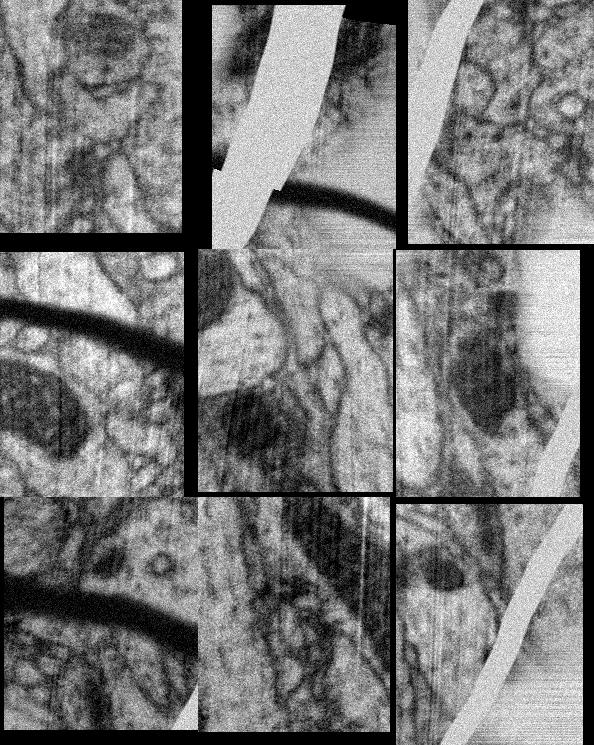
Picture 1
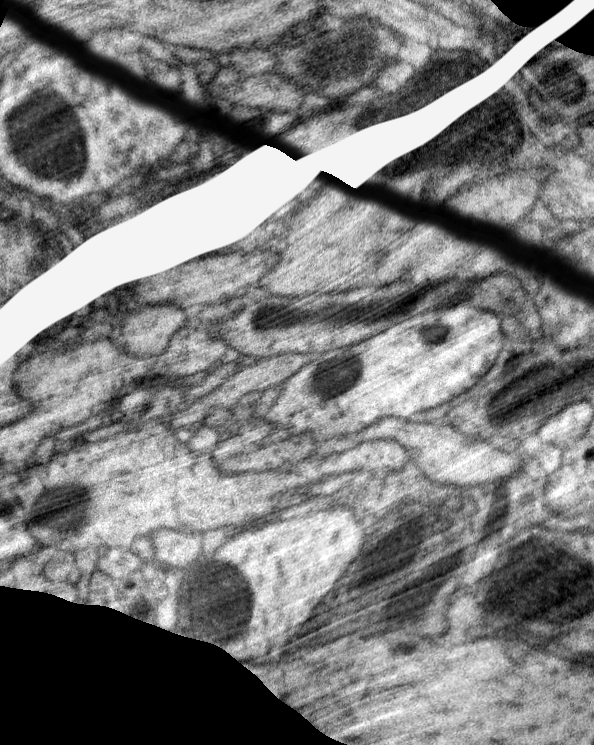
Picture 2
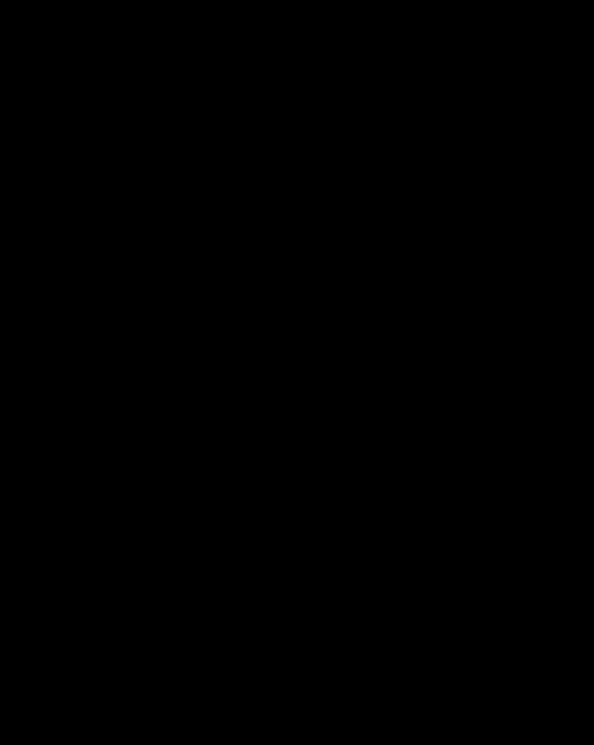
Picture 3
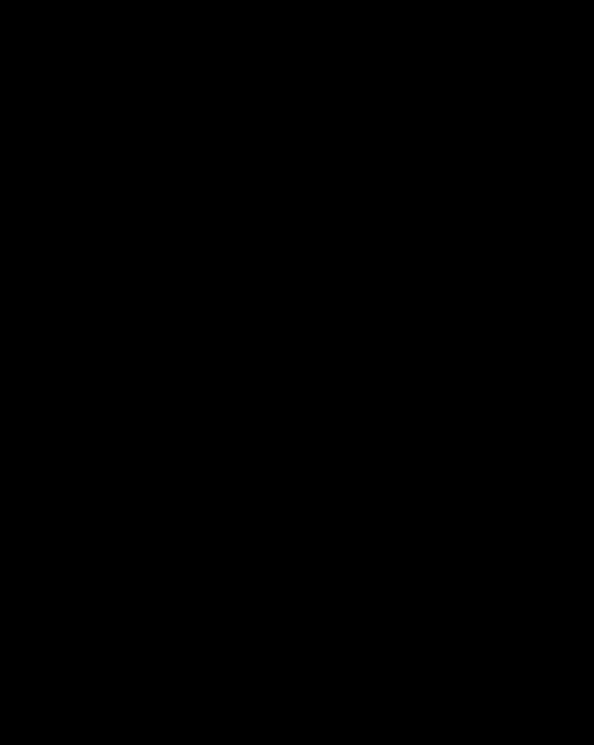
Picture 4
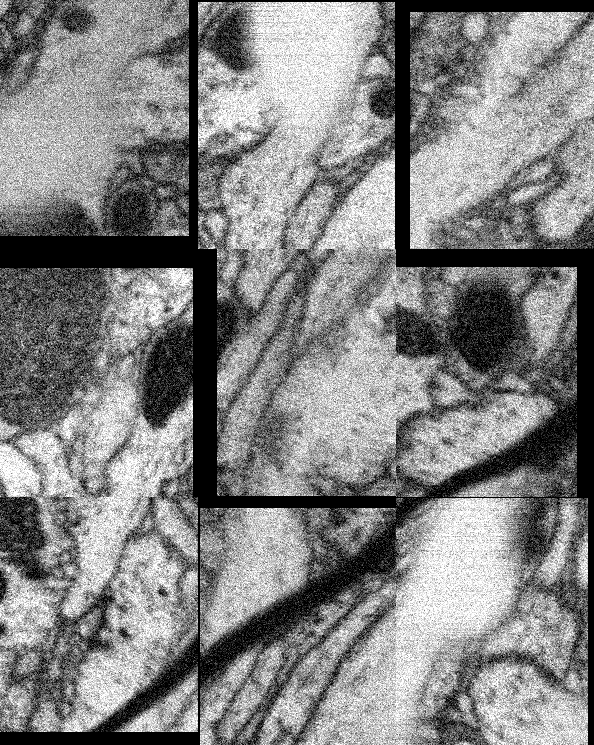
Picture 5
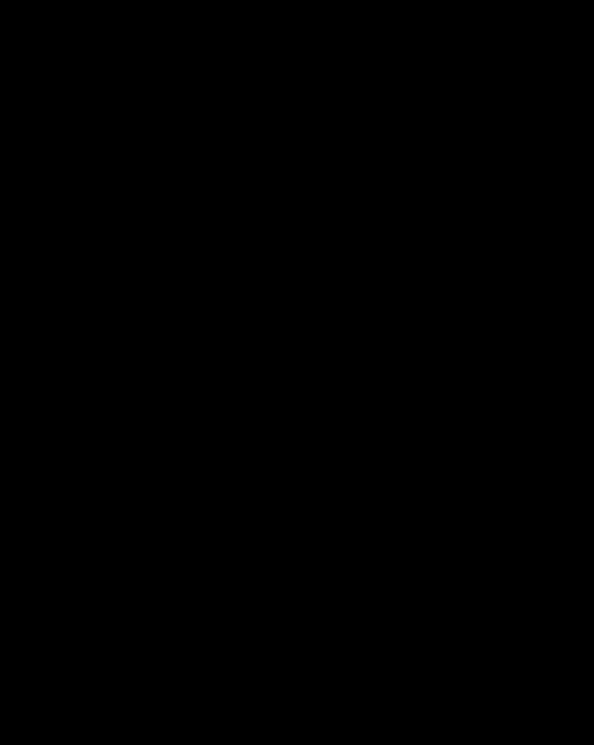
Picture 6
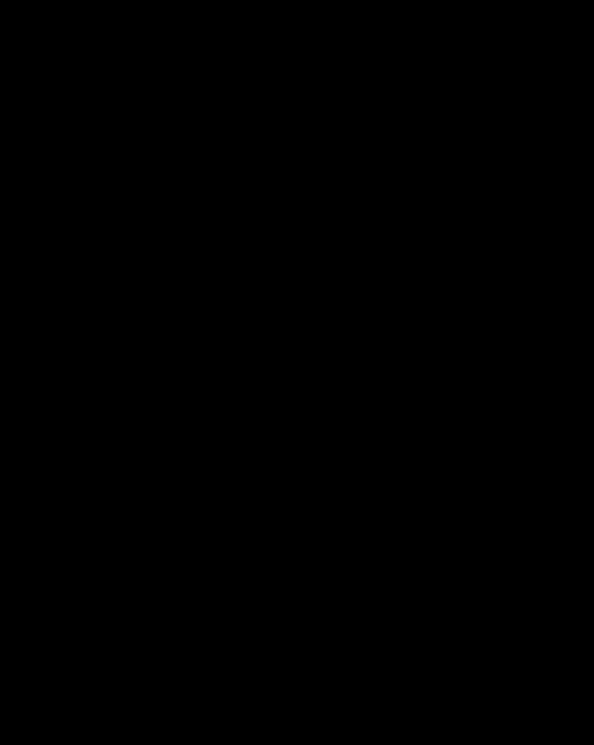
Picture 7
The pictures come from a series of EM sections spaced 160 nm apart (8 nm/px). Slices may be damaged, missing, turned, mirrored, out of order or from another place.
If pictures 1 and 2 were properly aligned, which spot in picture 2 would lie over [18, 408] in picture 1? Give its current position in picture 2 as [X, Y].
[85, 515]

